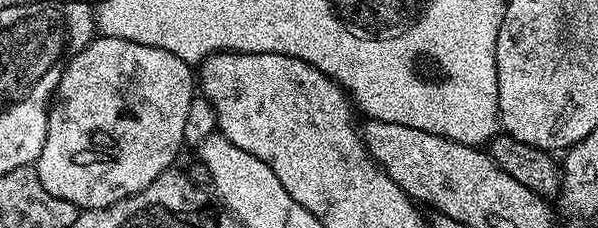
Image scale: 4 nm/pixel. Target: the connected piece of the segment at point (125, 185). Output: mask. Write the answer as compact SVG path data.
M94 37L93 41L81 49L65 66L63 76L60 77L60 82L50 101L47 136L44 138L43 148L40 150L40 155L35 163L35 169L43 183L43 188L46 188L51 195L75 204L78 209L94 210L95 208L110 206L129 195L134 195L135 192L142 191L162 172L170 169L176 163L174 160L179 150L183 148L184 121L187 120L188 109L195 96L191 70L190 63L175 56L174 53L167 52L166 49L151 48L149 45L119 40L117 37Z

